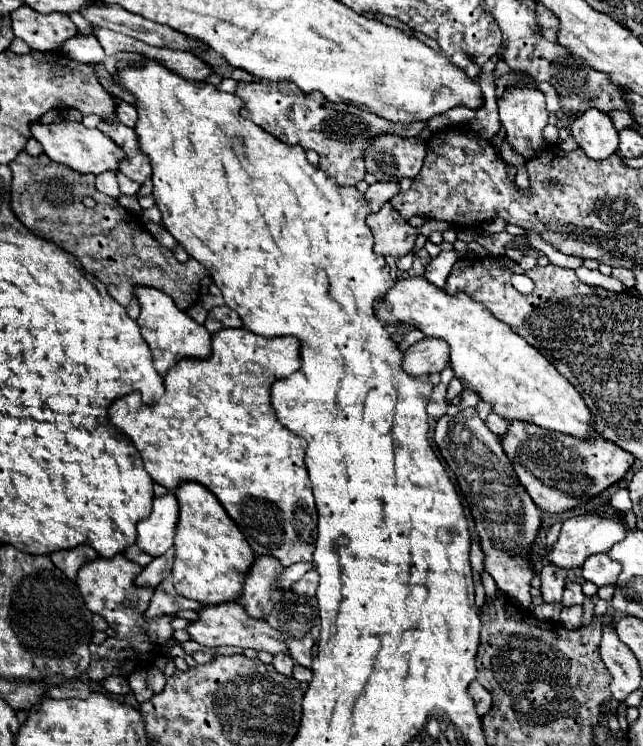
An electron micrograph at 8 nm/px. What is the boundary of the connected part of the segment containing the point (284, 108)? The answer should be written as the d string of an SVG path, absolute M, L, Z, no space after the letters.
M256 79L252 83L238 81L234 95L244 101L242 115L248 117L252 123L270 131L276 139L288 145L302 145L304 149L314 149L320 155L320 169L324 169L340 185L356 185L358 181L364 179L362 149L368 145L372 137L388 131L398 133L402 137L416 137L426 127L426 123L422 121L400 127L368 111L362 111L354 105L330 103L320 93L306 95L288 81L278 81L278 83L264 79Z

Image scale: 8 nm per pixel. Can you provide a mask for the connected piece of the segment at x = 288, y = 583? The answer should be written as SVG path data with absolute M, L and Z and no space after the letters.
M296 563L296 565L292 565L292 567L286 567L280 575L278 575L278 579L276 579L276 589L290 589L292 587L292 583L296 581L296 579L300 579L306 571L310 571L314 565L312 563Z

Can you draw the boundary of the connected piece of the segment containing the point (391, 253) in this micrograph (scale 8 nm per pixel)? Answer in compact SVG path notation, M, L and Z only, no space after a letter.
M384 203L378 213L370 213L366 225L374 233L374 253L394 259L410 253L419 235L428 237L433 231L452 229L452 225L444 221L426 221L421 227L414 228L390 203Z

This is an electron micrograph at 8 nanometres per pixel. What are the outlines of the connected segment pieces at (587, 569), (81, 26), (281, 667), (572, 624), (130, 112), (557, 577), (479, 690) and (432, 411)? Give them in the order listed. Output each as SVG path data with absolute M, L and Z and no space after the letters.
M598 553L598 555L588 557L588 561L582 567L584 579L596 583L598 587L616 583L620 571L622 571L622 565L614 559L610 559L606 553Z
M71 13L68 15L75 24L77 28L77 33L86 36L91 32L91 28L92 28L91 23L89 23L80 13Z
M278 653L278 655L274 657L272 665L274 665L274 669L276 669L278 673L282 673L282 675L286 675L286 677L290 677L290 675L292 675L292 667L294 667L294 661L292 661L292 657L290 657L290 655Z
M574 605L574 607L566 607L562 613L560 613L560 623L566 627L566 629L578 629L582 627L582 605Z
M122 101L118 107L116 107L116 115L118 119L128 125L128 127L134 127L136 121L138 121L138 113L136 113L136 107L134 105L128 105L126 101Z
M544 565L540 571L540 579L542 579L542 597L546 603L558 603L562 599L564 593L564 585L566 585L566 571L564 569L556 569L556 565Z
M472 681L470 687L468 687L468 691L470 691L470 695L472 695L474 703L476 703L478 715L484 717L490 711L490 707L492 707L492 695L478 681Z
M436 385L434 391L432 391L432 397L430 397L430 403L428 403L428 415L432 419L440 419L448 413L448 407L446 407L446 387L444 385Z

